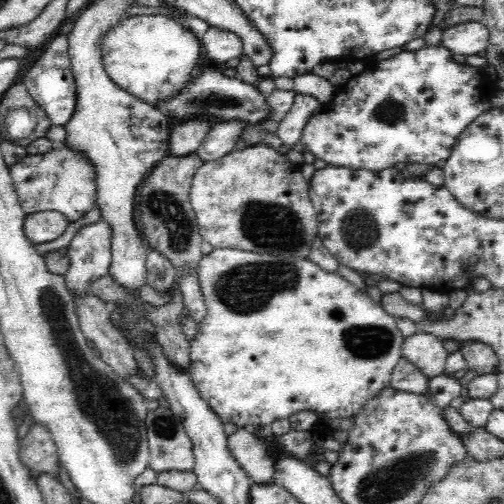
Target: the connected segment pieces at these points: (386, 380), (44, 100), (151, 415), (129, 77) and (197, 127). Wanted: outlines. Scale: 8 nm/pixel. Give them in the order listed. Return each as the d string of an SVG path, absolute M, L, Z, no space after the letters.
M234 248L212 249L202 256L196 270L199 288L206 306L206 318L199 322L198 336L189 341L191 360L189 371L202 399L224 424L232 422L236 426L245 428L255 425L268 426L274 420L288 419L303 410L318 412L318 416L324 416L328 420L332 418L345 420L358 415L363 405L374 399L382 388L390 387L390 376L403 351L405 338L398 330L395 318L387 314L380 303L371 300L366 292L360 291L348 280L340 278L338 274L327 273L310 259L286 258L268 253L258 254Z
M55 35L46 44L43 54L27 71L28 75L22 81L28 87L30 96L36 104L46 112L54 126L65 126L74 114L76 96L75 78L72 73L71 60L68 54L68 39L66 35Z
M170 409L148 411L145 420L149 440L149 467L156 472L194 470L193 442Z
M162 14L126 16L108 36L101 46L107 76L131 96L151 105L180 92L205 58L200 38Z
M192 119L175 124L169 133L170 155L185 157L196 152L212 125L208 119Z

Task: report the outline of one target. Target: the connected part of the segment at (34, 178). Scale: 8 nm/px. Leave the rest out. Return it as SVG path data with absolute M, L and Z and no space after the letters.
M65 142L61 146L51 146L43 154L27 154L16 166L11 167L10 172L20 206L26 214L56 211L74 222L81 220L96 206L97 186L93 164L85 154L71 150Z

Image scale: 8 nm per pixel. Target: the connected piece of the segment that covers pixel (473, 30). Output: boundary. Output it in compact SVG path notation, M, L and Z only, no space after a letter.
M478 21L452 25L443 30L439 44L445 46L452 54L478 55L478 52L487 48L488 29Z

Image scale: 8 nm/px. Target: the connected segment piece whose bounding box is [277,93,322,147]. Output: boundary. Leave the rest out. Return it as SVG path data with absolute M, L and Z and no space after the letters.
M294 94L292 108L288 110L286 116L280 121L277 128L277 135L284 146L292 146L294 142L300 140L302 130L306 126L308 119L319 112L322 104L314 96Z

